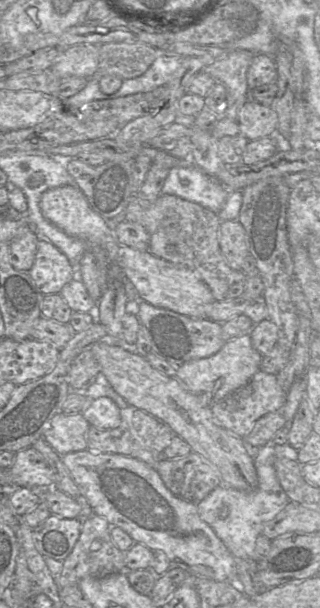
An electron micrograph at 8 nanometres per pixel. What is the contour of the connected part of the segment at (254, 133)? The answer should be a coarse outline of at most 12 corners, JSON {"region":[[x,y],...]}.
{"region":[[247,100],[236,122],[245,138],[270,137],[277,129],[271,107]]}

